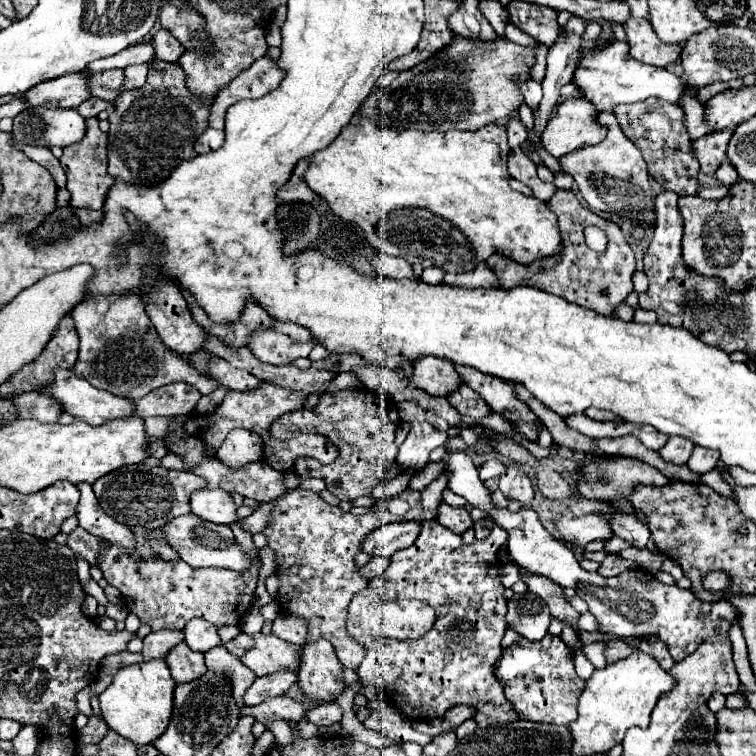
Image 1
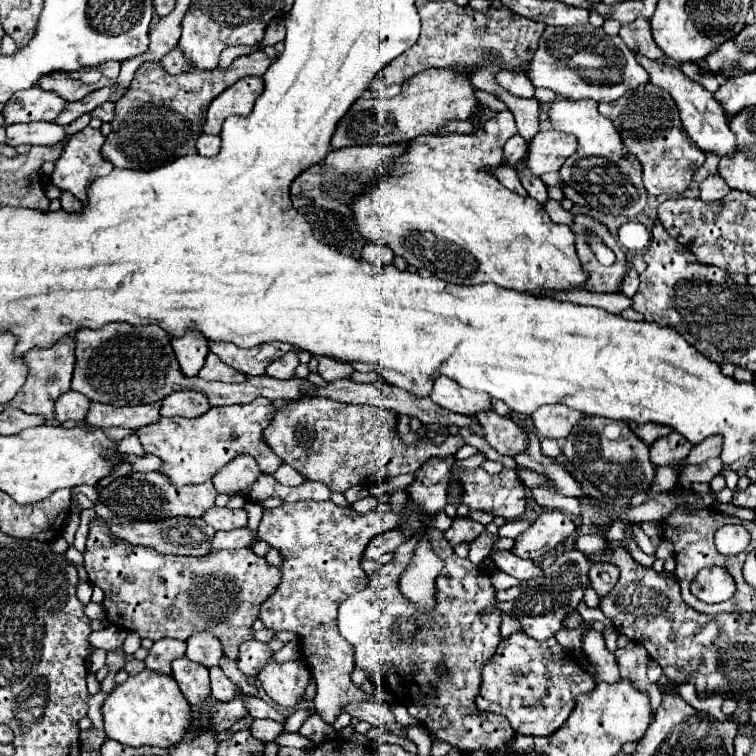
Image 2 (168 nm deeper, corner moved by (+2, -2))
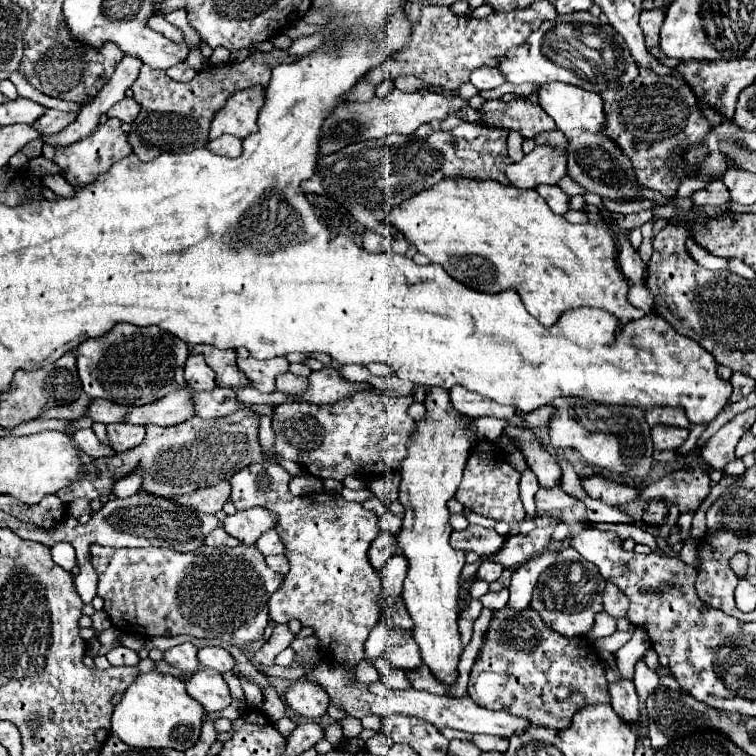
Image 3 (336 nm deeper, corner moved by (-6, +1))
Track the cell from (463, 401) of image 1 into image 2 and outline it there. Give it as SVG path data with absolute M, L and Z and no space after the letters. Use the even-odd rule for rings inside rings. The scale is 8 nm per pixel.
M481 412L477 420L483 426L485 440L491 448L495 448L501 456L517 456L527 450L527 432L511 418L499 416L497 412Z

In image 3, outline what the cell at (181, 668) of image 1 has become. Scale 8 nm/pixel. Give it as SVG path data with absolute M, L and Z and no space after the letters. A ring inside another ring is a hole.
M209 667L193 673L187 681L187 693L203 705L207 713L217 713L225 709L231 703L229 687L219 671L213 671Z

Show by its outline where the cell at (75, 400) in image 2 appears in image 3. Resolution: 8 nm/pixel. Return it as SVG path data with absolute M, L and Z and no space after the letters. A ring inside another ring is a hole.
M93 399L87 409L85 409L85 417L97 421L97 423L121 423L121 415L125 415L129 407L121 407L113 401L107 401L107 399Z

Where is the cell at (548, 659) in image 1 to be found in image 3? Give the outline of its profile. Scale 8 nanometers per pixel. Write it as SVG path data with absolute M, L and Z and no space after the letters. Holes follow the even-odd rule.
M507 607L495 611L493 621L487 629L487 639L479 651L479 657L471 669L469 677L469 697L491 711L505 711L517 717L527 719L531 725L565 729L571 725L571 717L589 703L607 703L607 679L605 671L601 671L601 661L595 649L587 643L585 637L563 637L555 631L549 631L541 617L533 609L511 611Z

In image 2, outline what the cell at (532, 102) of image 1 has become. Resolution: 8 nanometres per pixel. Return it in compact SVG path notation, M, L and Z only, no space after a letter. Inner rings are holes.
M497 72L495 80L499 86L503 86L505 90L509 90L515 96L525 96L525 98L533 98L535 88L531 86L531 82L525 78L525 74L521 72Z

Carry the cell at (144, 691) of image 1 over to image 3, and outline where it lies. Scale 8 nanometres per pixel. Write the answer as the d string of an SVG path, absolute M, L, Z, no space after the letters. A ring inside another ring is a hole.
M145 673L139 675L121 703L113 709L111 717L111 733L117 735L129 747L171 747L177 751L185 751L197 743L197 735L201 733L205 709L185 691L185 681L177 679L169 673Z

